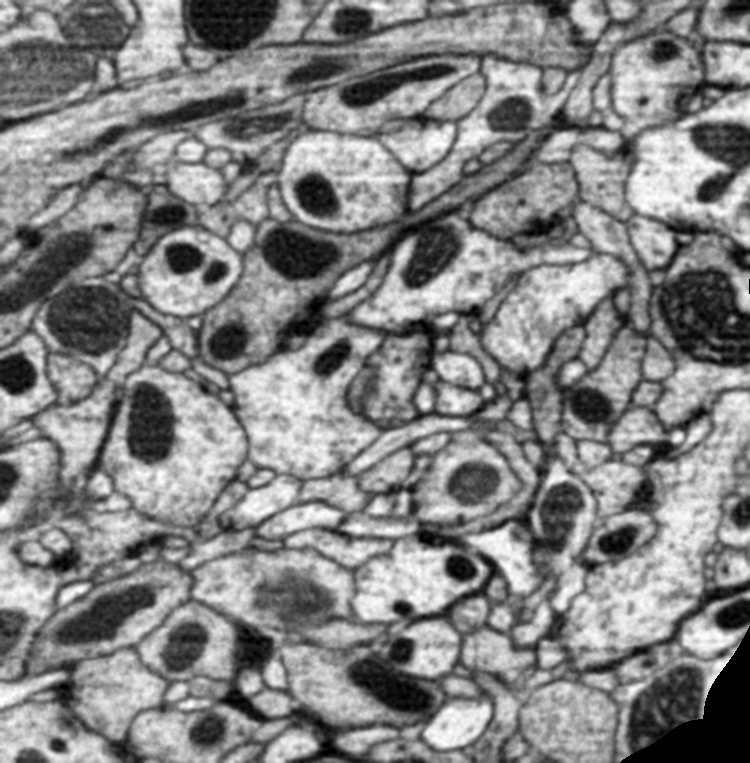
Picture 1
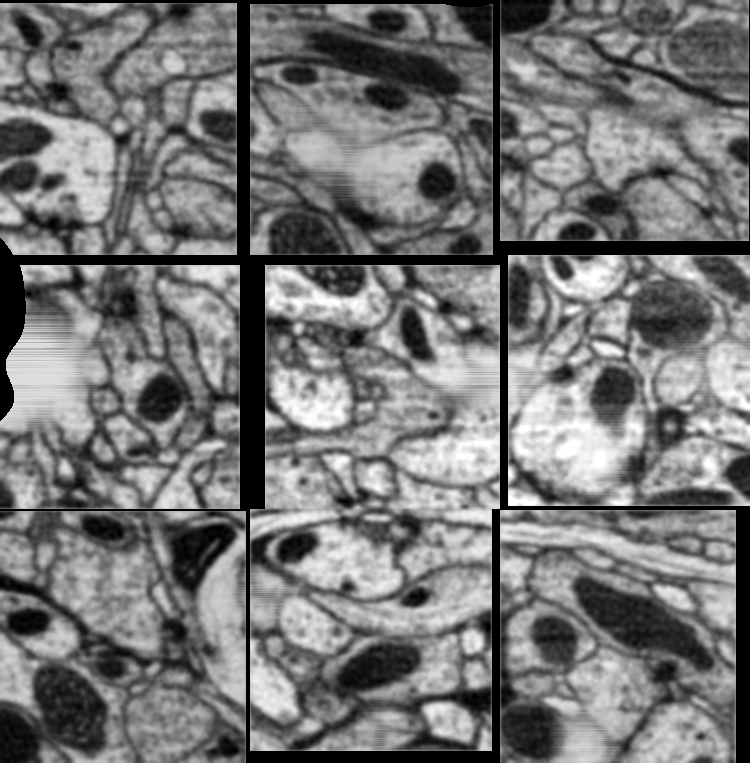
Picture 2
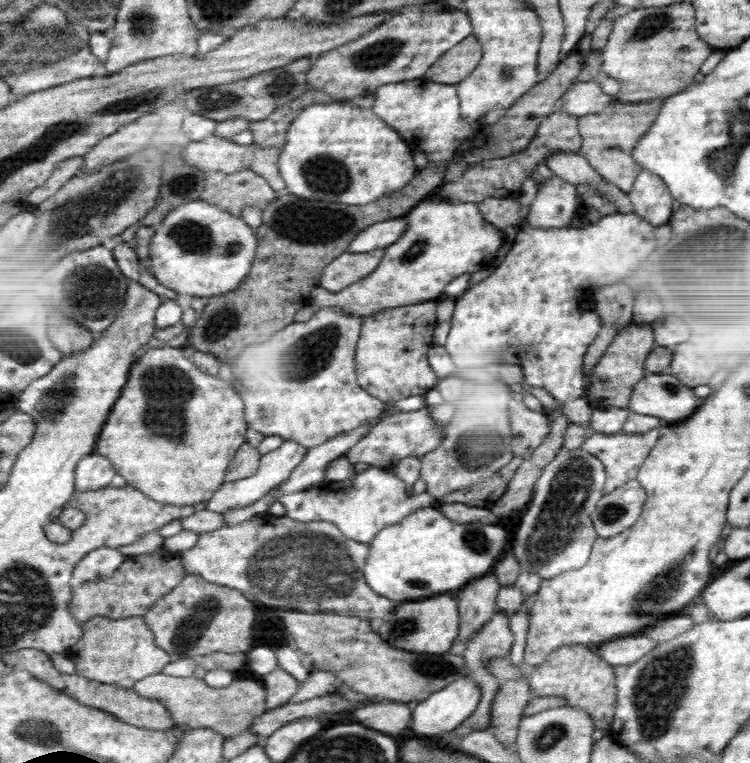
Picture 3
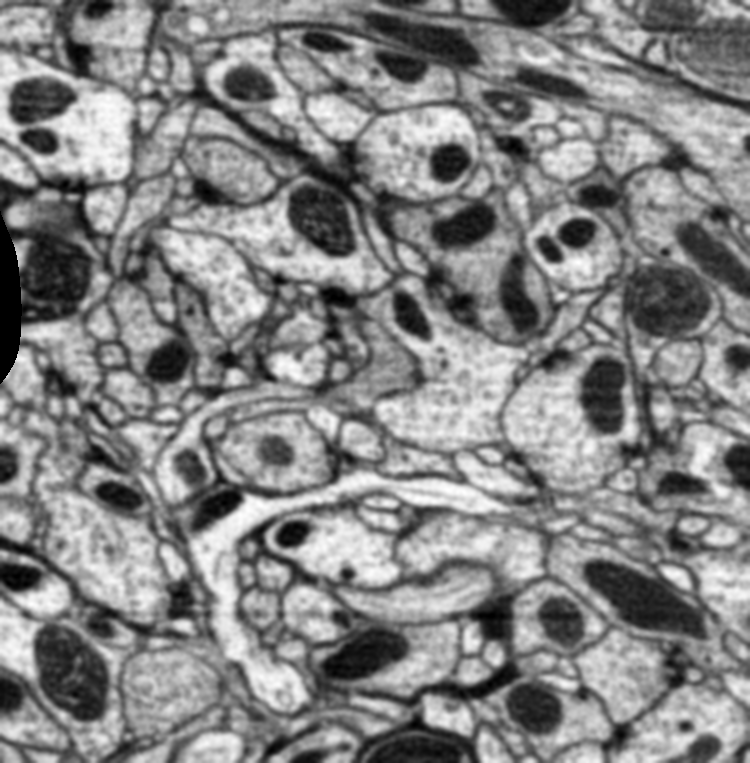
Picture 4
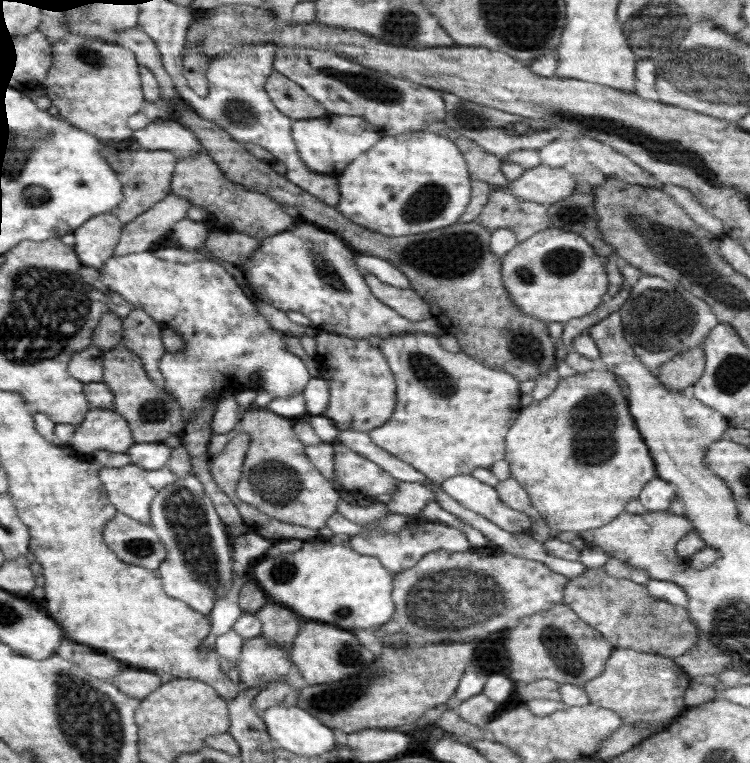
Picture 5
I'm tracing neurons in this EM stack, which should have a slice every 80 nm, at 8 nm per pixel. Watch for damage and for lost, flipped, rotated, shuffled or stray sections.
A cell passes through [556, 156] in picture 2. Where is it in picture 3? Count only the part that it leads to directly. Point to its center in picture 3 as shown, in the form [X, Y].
[216, 154]

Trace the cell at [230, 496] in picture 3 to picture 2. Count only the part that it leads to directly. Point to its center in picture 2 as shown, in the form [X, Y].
[515, 500]

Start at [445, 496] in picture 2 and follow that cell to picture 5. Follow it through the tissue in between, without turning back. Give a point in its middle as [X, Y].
[410, 498]

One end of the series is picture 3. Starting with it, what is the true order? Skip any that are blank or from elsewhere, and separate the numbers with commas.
3, 5, 1, 4, 2

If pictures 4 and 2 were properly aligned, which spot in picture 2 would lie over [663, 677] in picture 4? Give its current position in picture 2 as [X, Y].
[657, 696]

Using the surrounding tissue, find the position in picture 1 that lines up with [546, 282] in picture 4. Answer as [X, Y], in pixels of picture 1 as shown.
[208, 304]

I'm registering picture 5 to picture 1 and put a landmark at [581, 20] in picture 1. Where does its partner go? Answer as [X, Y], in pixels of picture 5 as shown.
[168, 20]

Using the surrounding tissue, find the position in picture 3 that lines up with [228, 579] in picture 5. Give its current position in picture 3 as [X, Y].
[527, 544]

